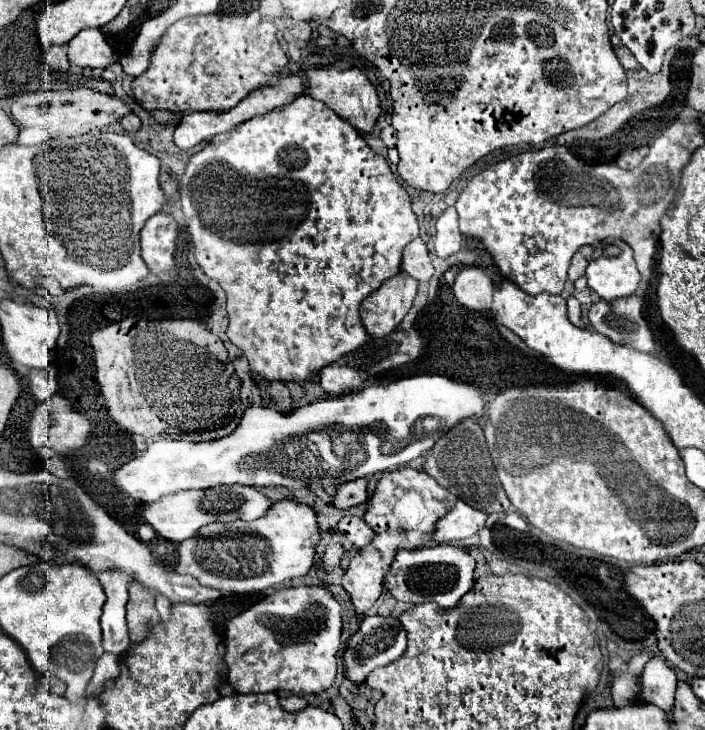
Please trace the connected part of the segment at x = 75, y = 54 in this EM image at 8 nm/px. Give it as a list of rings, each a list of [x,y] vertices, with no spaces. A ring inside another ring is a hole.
[[[84,29],[74,37],[74,41],[68,41],[68,59],[70,63],[78,67],[90,67],[90,69],[106,69],[116,61],[112,47],[106,43],[100,29]]]

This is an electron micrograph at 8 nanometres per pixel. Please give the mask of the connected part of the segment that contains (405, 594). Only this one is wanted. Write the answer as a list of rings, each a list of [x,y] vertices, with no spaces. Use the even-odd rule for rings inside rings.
[[[434,545],[412,551],[398,551],[390,571],[384,577],[384,587],[396,601],[404,603],[436,603],[444,609],[456,607],[456,603],[474,587],[476,559],[462,547]]]

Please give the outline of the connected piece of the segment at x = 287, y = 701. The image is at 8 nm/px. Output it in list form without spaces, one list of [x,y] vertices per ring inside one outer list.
[[[288,695],[288,697],[280,697],[280,707],[282,707],[284,711],[296,713],[296,711],[306,709],[306,707],[308,707],[308,701],[306,701],[304,697],[298,697],[298,695]]]

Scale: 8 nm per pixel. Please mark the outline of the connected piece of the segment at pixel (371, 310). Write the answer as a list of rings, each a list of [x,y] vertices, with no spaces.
[[[400,271],[390,281],[384,281],[378,291],[370,293],[360,305],[360,317],[368,335],[386,337],[394,333],[410,311],[416,291],[418,281]]]

